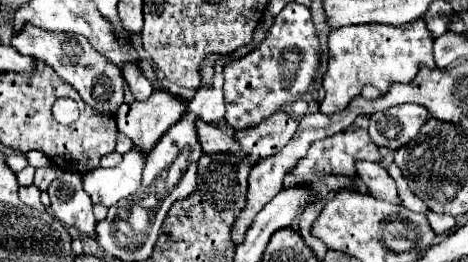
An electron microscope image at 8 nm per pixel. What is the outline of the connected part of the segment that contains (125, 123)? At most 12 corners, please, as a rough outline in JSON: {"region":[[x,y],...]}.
{"region":[[154,90],[122,104],[118,130],[148,152],[176,124],[188,98]]}

